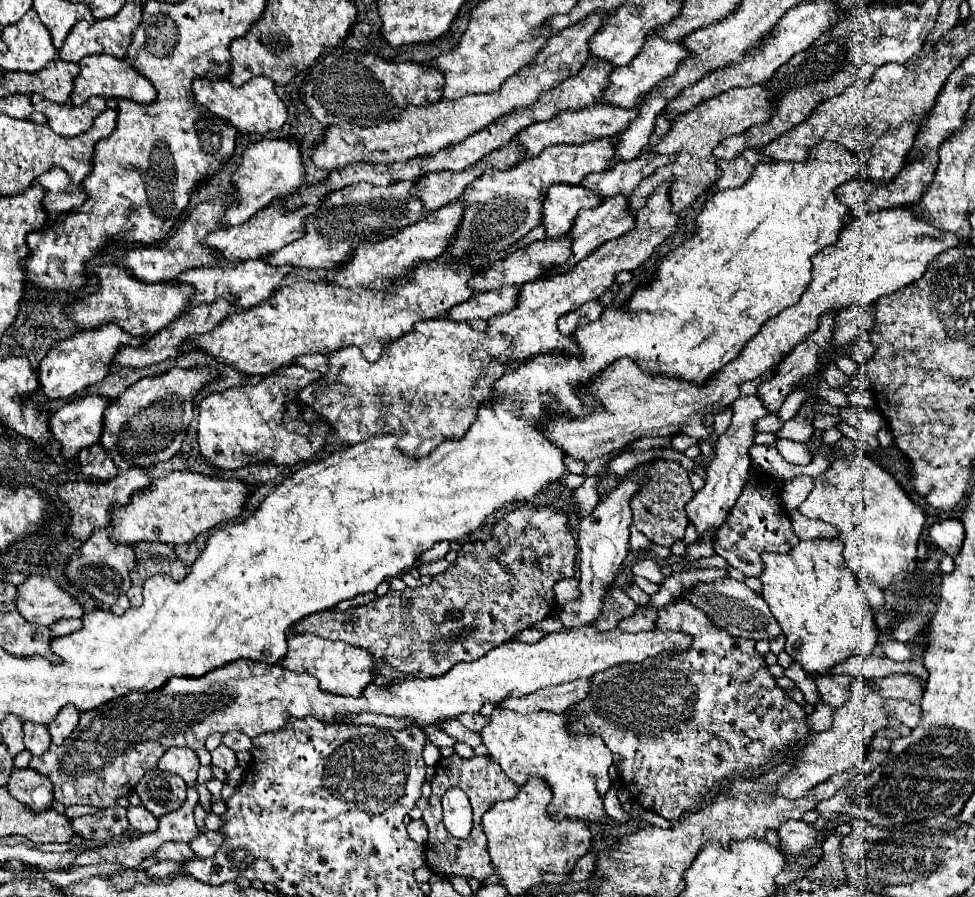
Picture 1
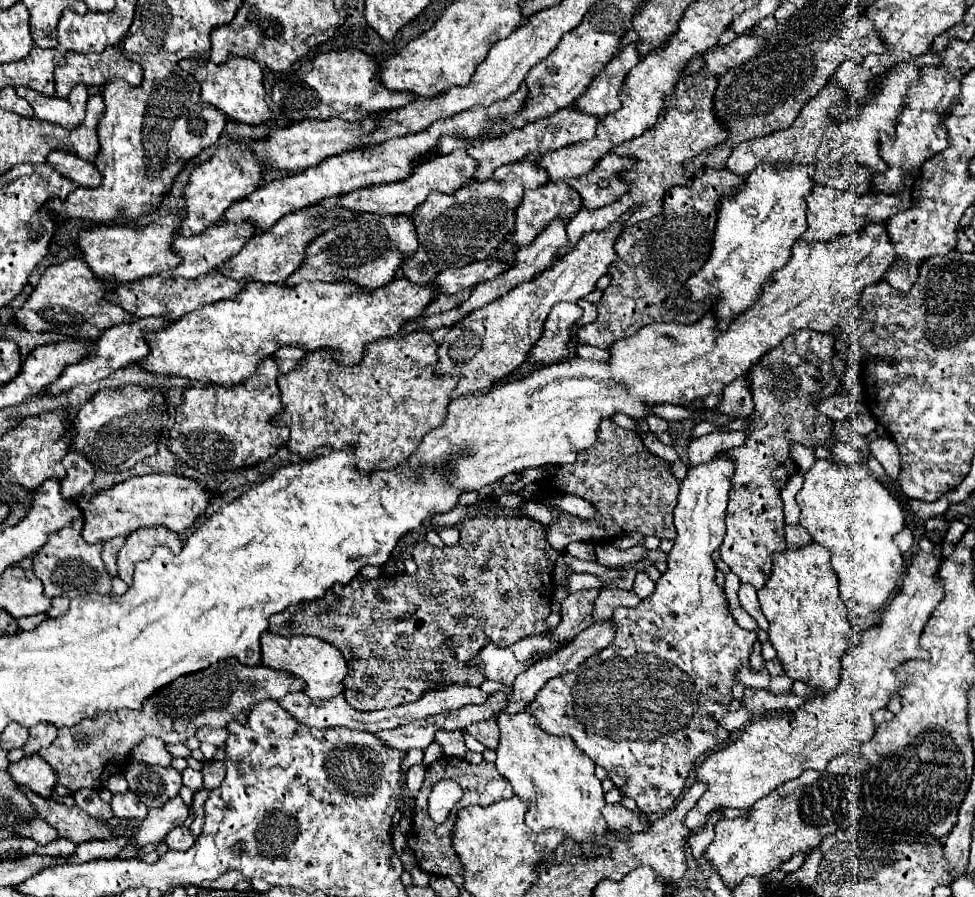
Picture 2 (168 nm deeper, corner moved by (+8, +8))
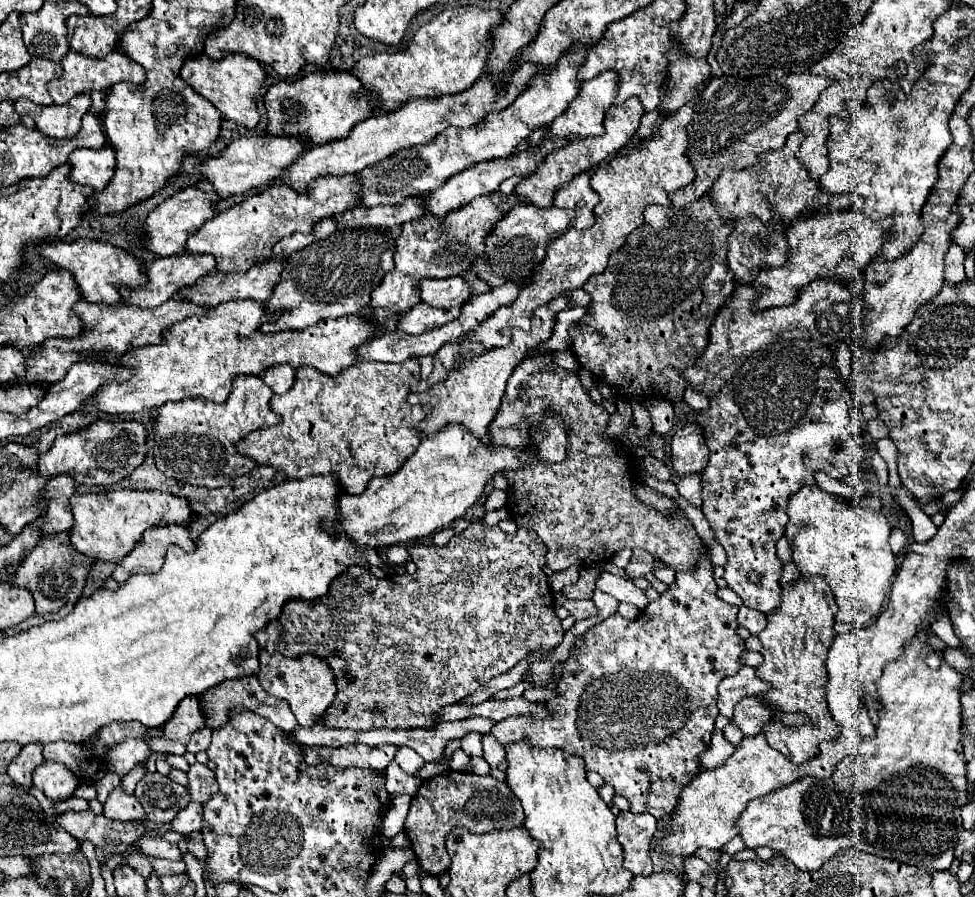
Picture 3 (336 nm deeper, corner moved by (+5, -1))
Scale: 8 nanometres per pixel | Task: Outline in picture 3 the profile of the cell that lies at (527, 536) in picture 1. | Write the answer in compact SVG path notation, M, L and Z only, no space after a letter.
M480 521L472 523L464 533L454 535L444 547L426 547L426 545L416 545L412 547L412 557L416 563L416 573L390 573L382 579L374 577L366 567L358 567L352 565L350 569L346 569L340 577L336 577L336 581L330 583L328 593L324 597L318 597L316 601L302 601L302 599L292 599L284 605L280 617L276 621L270 621L266 625L266 629L262 629L260 633L256 633L256 641L260 643L262 649L266 649L268 653L280 653L284 657L302 657L302 655L316 655L318 659L326 661L328 667L334 673L334 683L336 683L336 697L332 701L332 705L326 709L324 713L324 725L330 729L374 729L374 727L388 727L388 729L428 729L428 727L436 727L438 725L438 713L442 713L442 709L446 705L458 703L460 699L464 699L468 693L474 693L480 685L488 683L492 677L498 677L506 671L510 671L518 661L522 661L526 655L534 653L534 651L542 651L548 647L558 647L564 639L564 629L560 625L558 615L554 613L554 597L550 595L550 585L546 579L546 573L542 571L546 559L546 545L542 543L540 537L536 537L536 533L528 531L528 529L518 529L516 533L504 533L498 527L484 527Z

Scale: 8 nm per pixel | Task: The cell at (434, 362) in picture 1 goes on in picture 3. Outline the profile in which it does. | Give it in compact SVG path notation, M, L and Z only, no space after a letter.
M414 357L400 365L356 361L348 369L342 369L338 375L322 375L312 367L300 367L296 369L294 387L288 393L274 395L270 399L270 409L278 413L282 421L276 427L264 427L250 433L236 443L236 451L254 459L258 465L270 465L278 471L284 471L288 479L322 473L336 475L340 487L346 493L358 495L366 489L372 477L396 473L420 443L420 433L414 429L414 425L426 417L428 407L410 405L406 399L410 395L410 379L418 371L420 363Z

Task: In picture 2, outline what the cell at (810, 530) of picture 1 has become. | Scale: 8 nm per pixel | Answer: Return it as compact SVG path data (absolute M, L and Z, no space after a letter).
M785 524L787 548L799 548L811 540L811 534L801 524Z

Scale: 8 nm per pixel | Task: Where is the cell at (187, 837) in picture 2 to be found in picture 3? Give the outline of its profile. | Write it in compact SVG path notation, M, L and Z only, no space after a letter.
M140 837L136 841L136 845L148 857L160 857L160 859L170 859L170 861L180 861L182 859L182 853L180 853L178 845L168 843L166 839L160 839L160 837L148 837L148 839Z

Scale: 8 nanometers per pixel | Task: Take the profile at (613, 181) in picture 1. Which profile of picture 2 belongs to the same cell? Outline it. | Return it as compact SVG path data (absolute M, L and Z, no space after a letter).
M611 154L611 156L601 158L601 162L597 164L597 168L593 168L593 172L579 178L571 178L567 180L567 184L581 194L583 206L587 210L601 208L609 202L619 200L627 192L623 174L631 166L635 166L633 158Z

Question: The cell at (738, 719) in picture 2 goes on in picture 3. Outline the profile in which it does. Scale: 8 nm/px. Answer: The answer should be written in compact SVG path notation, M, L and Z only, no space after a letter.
M716 731L712 735L712 743L710 747L706 749L704 757L700 757L700 771L710 771L710 769L716 769L720 765L724 765L724 761L734 753L734 747L724 739L722 731Z

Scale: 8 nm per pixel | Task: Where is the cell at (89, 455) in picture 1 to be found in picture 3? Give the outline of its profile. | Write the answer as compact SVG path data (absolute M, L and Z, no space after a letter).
M56 475L44 485L42 497L48 499L48 503L44 507L46 521L40 525L42 535L68 531L72 527L72 509L68 497L74 493L74 487L76 483L72 481L72 477L66 475Z

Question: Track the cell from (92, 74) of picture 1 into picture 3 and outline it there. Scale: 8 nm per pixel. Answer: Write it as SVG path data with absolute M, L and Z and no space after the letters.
M70 49L70 53L62 59L62 69L64 69L62 77L58 77L58 79L48 83L48 93L52 95L54 105L64 105L74 95L90 93L94 89L106 91L108 87L112 87L112 85L116 85L120 81L130 81L130 83L144 83L146 81L144 67L138 65L136 61L132 61L130 57L126 57L124 53L118 53L118 51L112 51L104 59L94 59L94 57L86 57L86 55L80 55L80 53Z

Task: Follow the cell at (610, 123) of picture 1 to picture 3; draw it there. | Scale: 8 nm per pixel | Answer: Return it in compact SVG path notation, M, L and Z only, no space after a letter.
M544 139L536 149L528 149L524 153L518 153L514 157L508 157L508 159L492 159L492 161L484 161L484 163L478 163L478 165L472 165L470 169L464 169L462 173L456 173L454 177L450 177L440 189L432 191L430 195L426 195L426 213L436 217L436 219L444 219L450 211L456 211L464 205L468 205L472 199L480 197L480 195L490 195L492 191L498 191L498 187L502 185L504 179L512 177L512 175L522 175L522 177L528 177L528 173L536 171L536 165L554 149L558 147L564 147L564 139L560 141L550 141L550 139Z

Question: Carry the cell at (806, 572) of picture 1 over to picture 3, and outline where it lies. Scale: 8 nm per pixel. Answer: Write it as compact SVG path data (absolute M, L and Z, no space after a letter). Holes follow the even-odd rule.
M812 577L812 581L798 579L794 585L782 591L780 607L766 615L768 625L762 633L758 633L762 643L760 655L764 661L756 667L756 675L772 685L770 691L760 693L760 699L772 707L772 717L762 725L762 733L766 735L768 745L778 749L796 765L816 757L820 753L818 745L826 739L836 739L840 733L824 697L824 685L828 679L824 663L836 635L834 615L836 603L824 577ZM788 713L804 713L810 723L788 727L780 721L782 715Z

